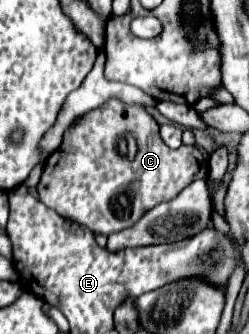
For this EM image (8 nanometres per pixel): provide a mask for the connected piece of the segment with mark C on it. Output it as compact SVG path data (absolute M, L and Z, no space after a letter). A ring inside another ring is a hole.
M119 98L107 100L103 106L87 112L75 124L71 124L57 152L53 152L43 166L43 176L37 186L39 200L51 210L69 220L81 222L95 234L113 234L135 224L147 210L159 202L175 198L195 178L207 176L207 160L195 146L181 146L171 150L159 136L159 124L141 104L125 104Z

